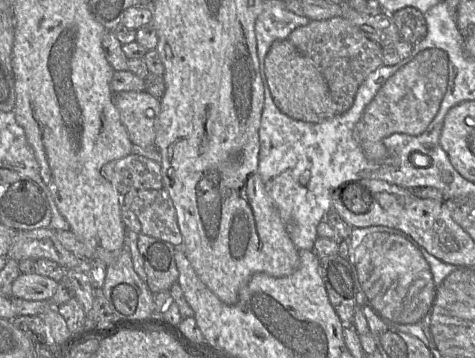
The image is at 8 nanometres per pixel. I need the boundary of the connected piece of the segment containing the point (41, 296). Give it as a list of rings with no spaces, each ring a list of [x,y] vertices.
[[[21,273],[12,284],[11,298],[29,301],[50,300],[55,294],[58,284],[59,282],[38,273]]]

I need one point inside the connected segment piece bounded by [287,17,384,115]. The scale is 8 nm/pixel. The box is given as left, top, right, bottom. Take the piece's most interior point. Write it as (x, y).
(345, 56)

